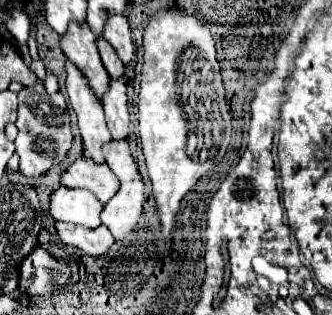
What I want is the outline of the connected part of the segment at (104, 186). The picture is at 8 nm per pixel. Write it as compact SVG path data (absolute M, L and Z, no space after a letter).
M80 156L64 174L62 186L90 190L102 204L106 204L120 188L118 178L106 164L96 164L86 156Z

